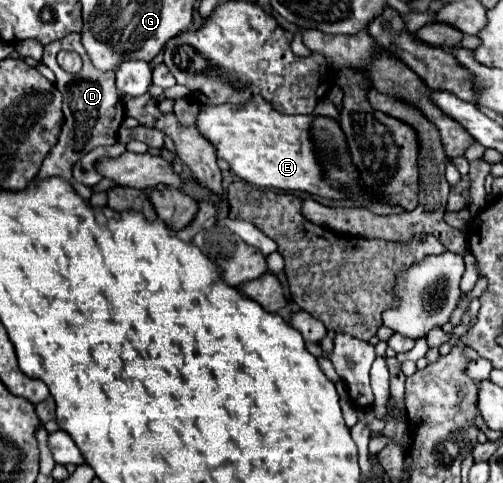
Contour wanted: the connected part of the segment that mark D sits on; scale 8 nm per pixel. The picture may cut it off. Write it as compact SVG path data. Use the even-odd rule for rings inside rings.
M78 34L72 36L64 36L64 40L52 42L48 46L44 46L44 58L42 64L46 64L54 74L56 74L56 88L60 88L60 92L64 94L64 124L62 124L62 132L58 138L58 144L52 148L52 152L44 158L42 168L38 172L36 178L48 178L54 174L62 174L64 178L68 178L70 182L74 182L72 178L72 166L90 150L98 148L98 146L112 146L118 142L118 128L124 120L124 102L120 100L116 86L114 86L114 72L102 72L96 70L80 42ZM60 50L74 50L82 56L82 72L80 74L68 74L64 72L58 62L56 62L56 54Z

